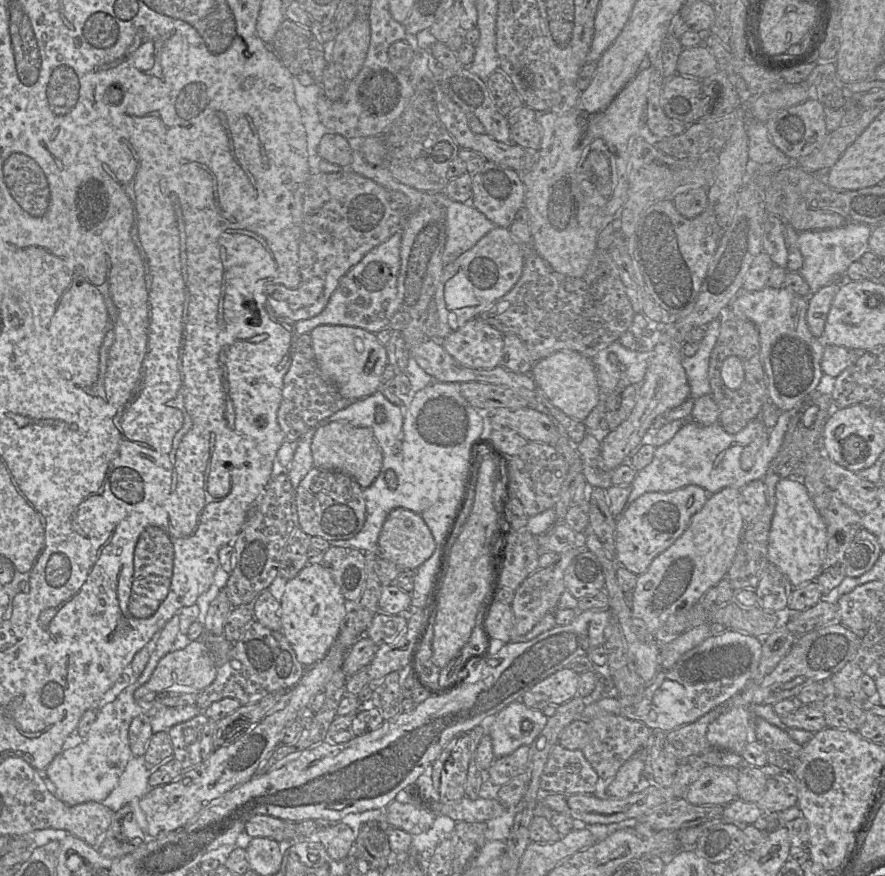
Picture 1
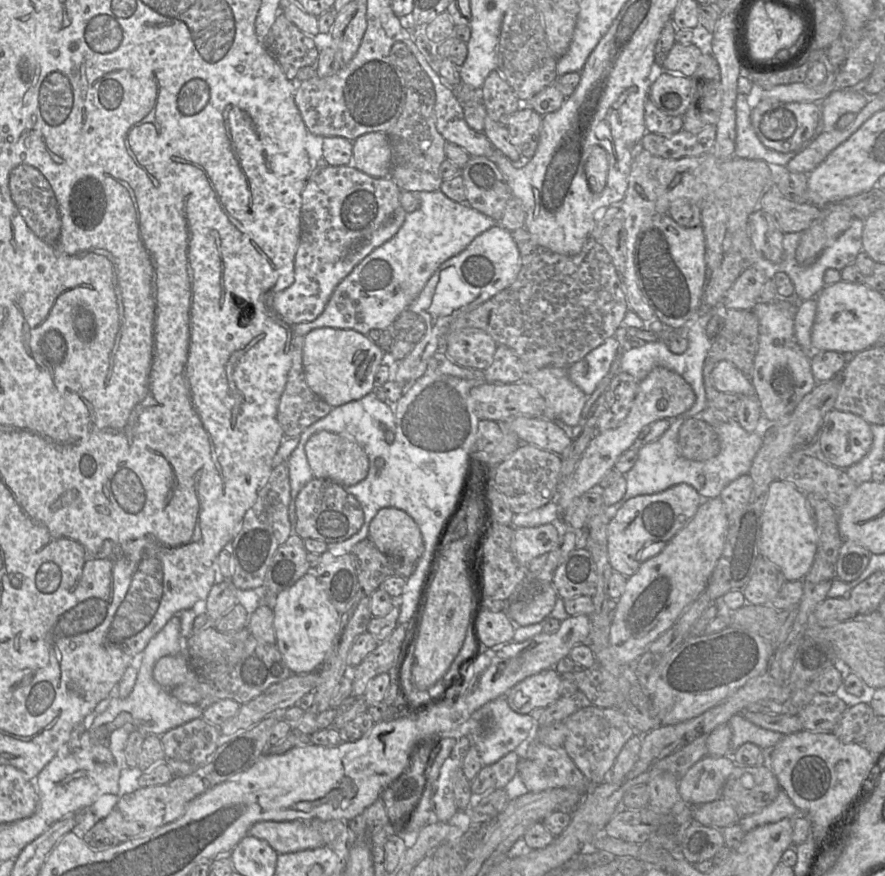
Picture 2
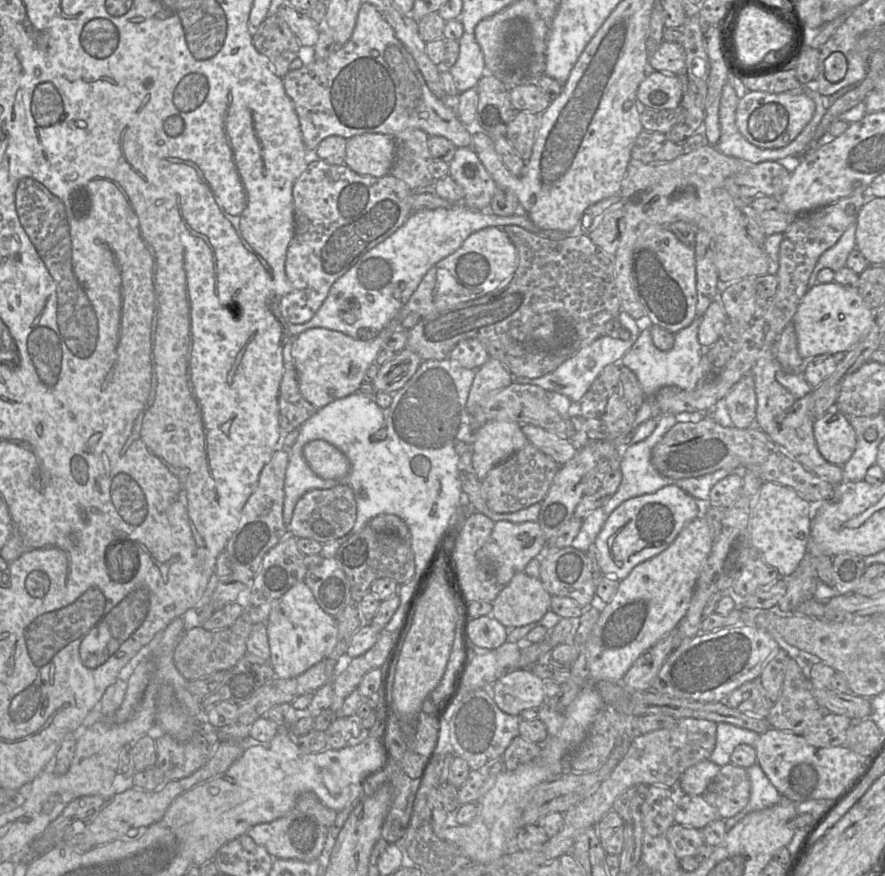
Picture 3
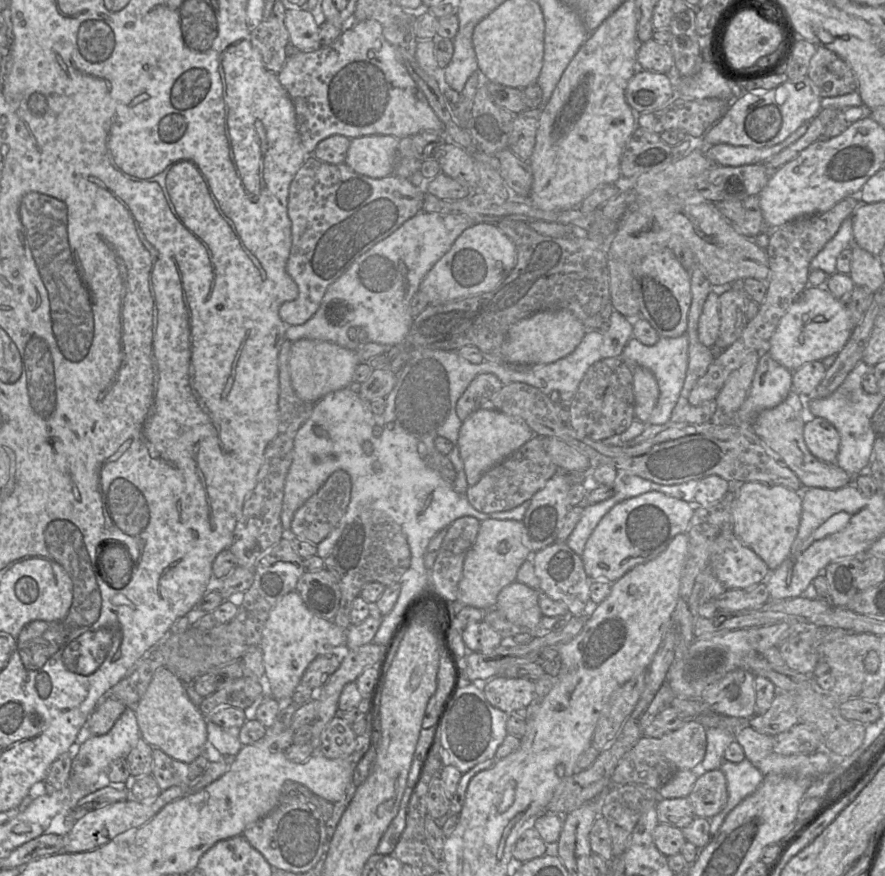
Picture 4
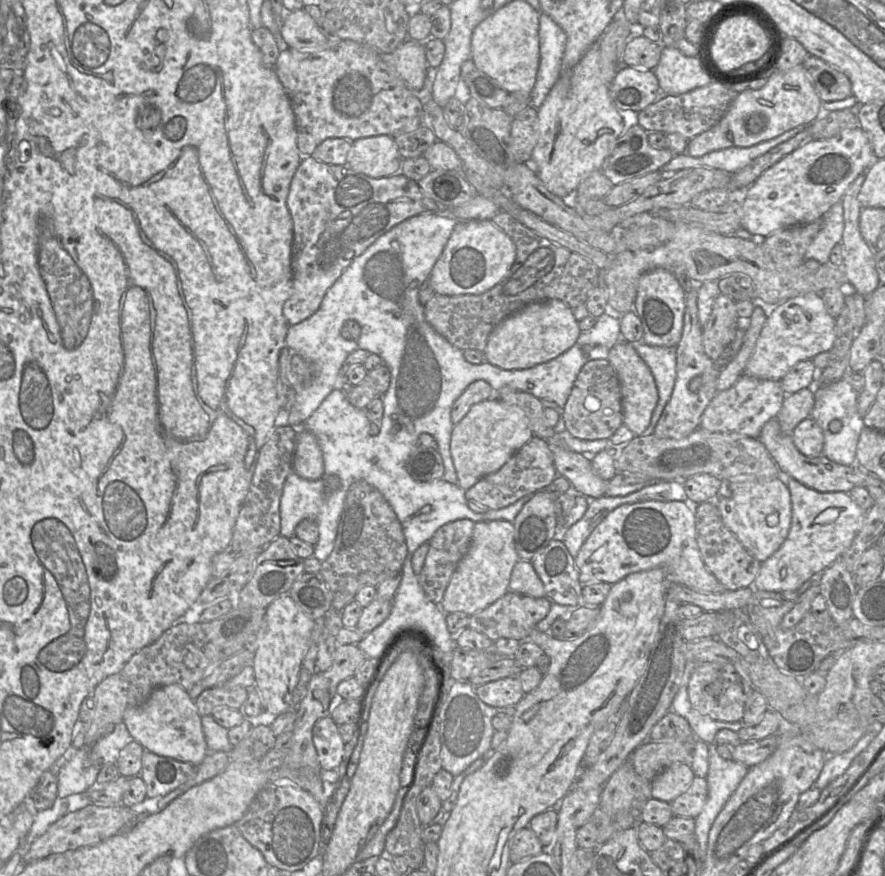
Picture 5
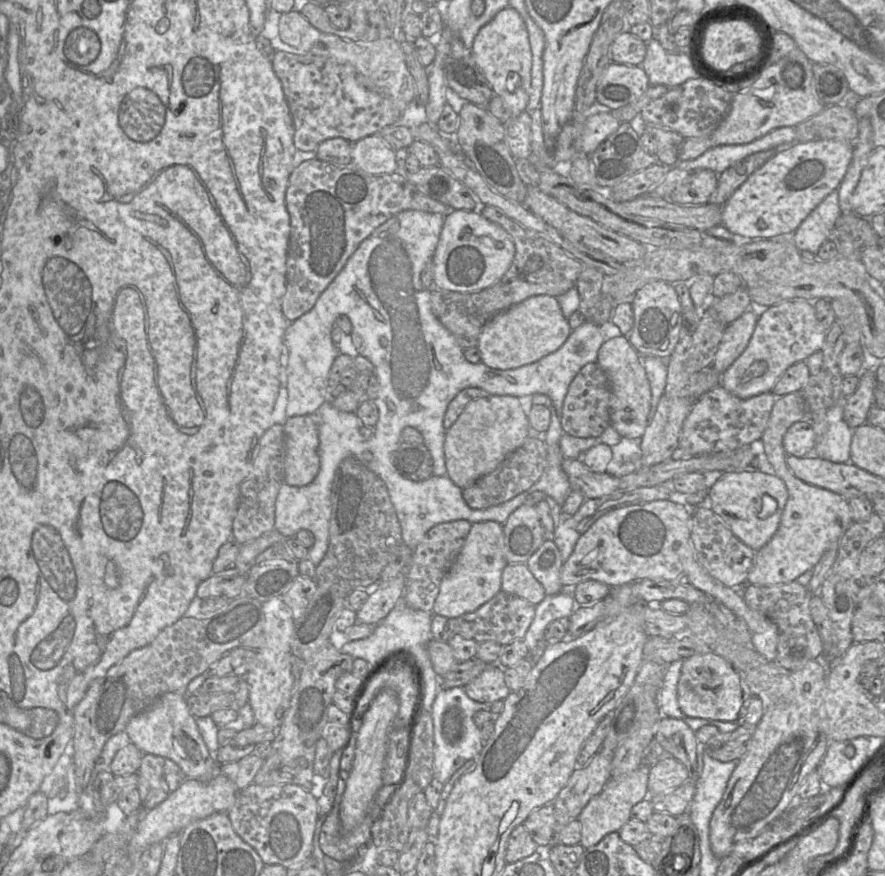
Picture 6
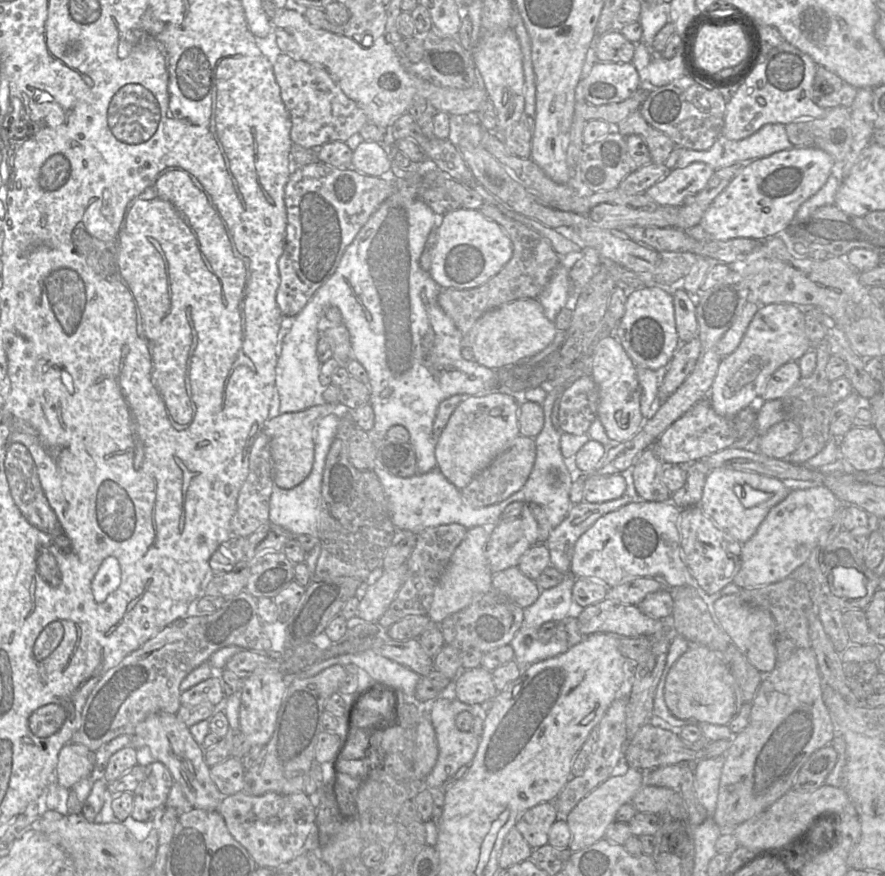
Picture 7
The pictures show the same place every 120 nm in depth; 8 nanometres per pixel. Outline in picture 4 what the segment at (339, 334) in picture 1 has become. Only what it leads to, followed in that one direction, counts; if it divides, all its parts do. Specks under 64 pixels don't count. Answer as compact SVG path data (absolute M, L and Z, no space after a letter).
M300 339L292 343L289 358L291 383L297 396L308 404L316 404L327 394L347 388L360 364L356 350L328 341Z

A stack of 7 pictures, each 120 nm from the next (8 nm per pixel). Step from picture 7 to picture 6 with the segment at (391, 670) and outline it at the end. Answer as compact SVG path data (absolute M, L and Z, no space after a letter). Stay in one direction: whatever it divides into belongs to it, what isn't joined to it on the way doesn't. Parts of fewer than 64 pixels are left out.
M402 598L402 601L392 609L388 616L374 627L374 631L369 637L347 642L339 651L354 659L365 660L371 666L369 670L375 668L384 660L396 660L403 666L408 667L418 690L418 708L429 711L430 704L434 703L441 690L439 676L433 670L427 651L427 645L432 640L432 617L432 612L408 607Z

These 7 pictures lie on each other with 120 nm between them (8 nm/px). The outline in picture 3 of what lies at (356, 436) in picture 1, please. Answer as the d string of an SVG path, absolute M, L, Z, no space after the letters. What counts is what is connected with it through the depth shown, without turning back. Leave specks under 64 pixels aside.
M317 439L308 442L303 454L311 470L323 479L340 479L351 470L348 458L334 445Z

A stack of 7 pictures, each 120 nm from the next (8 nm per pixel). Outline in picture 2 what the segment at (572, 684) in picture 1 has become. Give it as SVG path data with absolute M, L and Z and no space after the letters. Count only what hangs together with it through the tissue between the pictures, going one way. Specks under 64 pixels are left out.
M554 669L543 670L513 686L503 697L516 713L529 714L536 708L546 708L559 699L561 675Z

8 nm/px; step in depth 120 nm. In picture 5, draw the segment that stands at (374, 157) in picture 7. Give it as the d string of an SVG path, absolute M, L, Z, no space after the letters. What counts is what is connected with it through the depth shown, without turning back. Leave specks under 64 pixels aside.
M378 135L352 142L346 165L357 173L381 178L399 173L402 160L395 139Z

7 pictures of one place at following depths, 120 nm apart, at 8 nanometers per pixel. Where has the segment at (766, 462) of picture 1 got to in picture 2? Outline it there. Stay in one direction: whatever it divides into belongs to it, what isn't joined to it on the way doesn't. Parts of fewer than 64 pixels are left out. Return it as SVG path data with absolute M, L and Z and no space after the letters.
M708 407L694 418L708 423L717 433L720 440L719 454L706 461L692 461L681 456L678 450L678 433L685 420L681 417L671 420L670 427L660 438L639 448L637 461L625 474L625 495L616 504L604 506L603 513L609 519L612 519L629 499L636 496L659 493L680 483L686 483L700 496L712 499L719 497L721 491L732 481L742 475L748 475L753 459L762 446L763 437L747 432L736 420L717 420Z

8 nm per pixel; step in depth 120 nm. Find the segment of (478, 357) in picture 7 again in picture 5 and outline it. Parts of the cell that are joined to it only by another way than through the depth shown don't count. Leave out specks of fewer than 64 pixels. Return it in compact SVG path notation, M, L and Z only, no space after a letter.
M558 299L531 303L500 322L483 352L486 362L505 370L529 369L569 350L581 333L573 309Z

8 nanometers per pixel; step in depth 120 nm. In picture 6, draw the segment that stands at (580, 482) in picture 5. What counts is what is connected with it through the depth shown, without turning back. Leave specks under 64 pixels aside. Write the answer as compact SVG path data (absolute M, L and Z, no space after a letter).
M565 458L562 468L572 488L579 489L586 499L600 498L619 490L620 479L608 473L595 473L580 459Z

